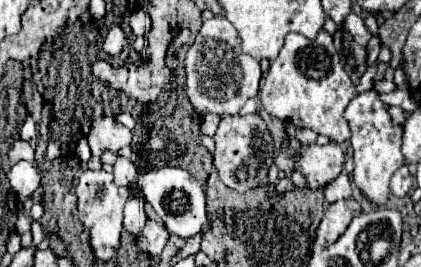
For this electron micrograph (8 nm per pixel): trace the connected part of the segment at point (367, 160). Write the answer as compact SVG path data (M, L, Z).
M375 91L359 93L353 97L349 107L345 109L345 119L351 129L351 147L353 147L353 159L355 159L355 171L353 171L353 183L359 187L359 191L377 207L385 207L389 201L389 181L393 173L405 163L401 157L401 135L403 129L393 125L387 105L381 103Z

